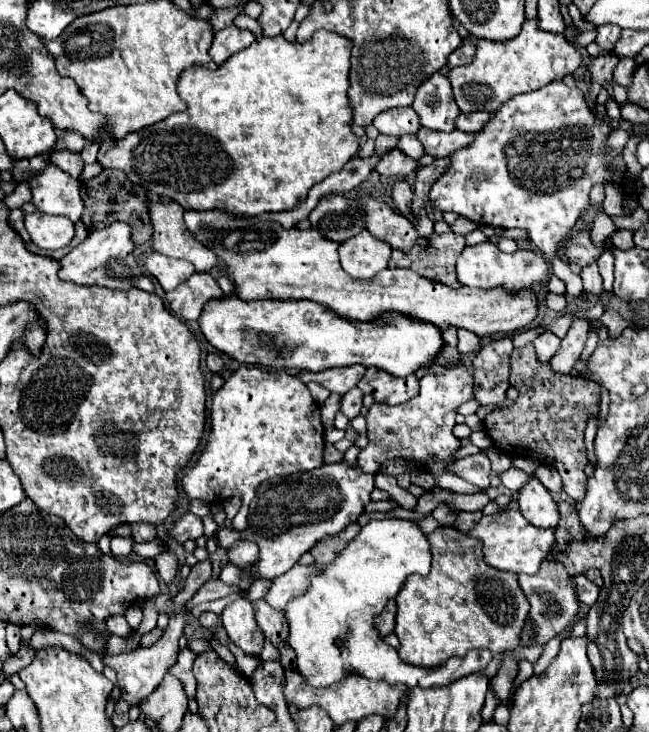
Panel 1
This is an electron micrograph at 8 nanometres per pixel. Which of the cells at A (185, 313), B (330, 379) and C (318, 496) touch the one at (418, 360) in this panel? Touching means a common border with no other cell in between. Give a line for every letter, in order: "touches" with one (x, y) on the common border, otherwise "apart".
A: touches (205, 304)
B: touches (333, 367)
C: apart

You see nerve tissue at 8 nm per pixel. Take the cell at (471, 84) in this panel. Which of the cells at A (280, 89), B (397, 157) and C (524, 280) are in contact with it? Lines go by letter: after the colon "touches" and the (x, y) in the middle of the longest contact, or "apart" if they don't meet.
A: apart
B: apart
C: apart

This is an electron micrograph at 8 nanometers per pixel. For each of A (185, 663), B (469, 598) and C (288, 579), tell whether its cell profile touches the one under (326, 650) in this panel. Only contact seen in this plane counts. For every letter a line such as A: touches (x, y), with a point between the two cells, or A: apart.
A: apart
B: touches (445, 660)
C: touches (306, 589)

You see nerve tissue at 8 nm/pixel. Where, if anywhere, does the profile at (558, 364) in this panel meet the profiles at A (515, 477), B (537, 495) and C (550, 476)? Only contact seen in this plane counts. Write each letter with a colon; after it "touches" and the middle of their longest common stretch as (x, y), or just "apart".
A: apart
B: apart
C: apart

